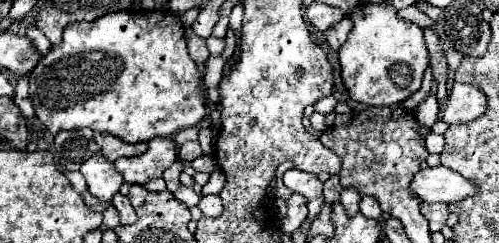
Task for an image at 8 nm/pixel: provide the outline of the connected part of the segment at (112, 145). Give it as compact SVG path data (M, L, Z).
M96 133L94 141L98 143L98 147L102 149L102 155L108 161L116 161L118 157L136 157L136 155L146 153L146 149L148 149L148 143L132 145L122 139L116 139L114 135L108 135L108 133Z

